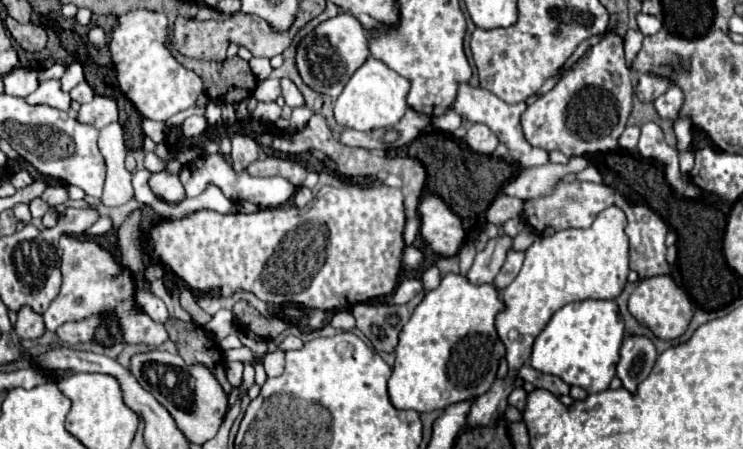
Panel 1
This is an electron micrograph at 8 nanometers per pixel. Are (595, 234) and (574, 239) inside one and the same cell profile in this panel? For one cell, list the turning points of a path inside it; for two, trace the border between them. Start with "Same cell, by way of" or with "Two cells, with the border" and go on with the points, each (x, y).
Same cell, by way of (585, 243)

